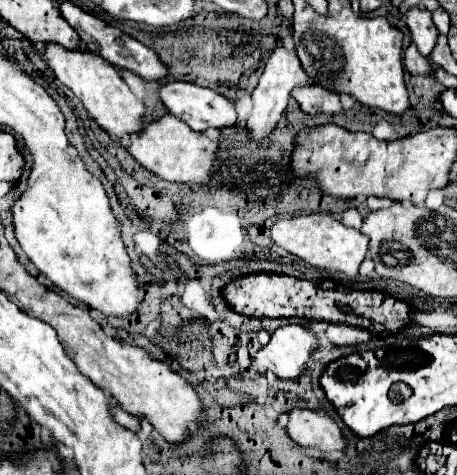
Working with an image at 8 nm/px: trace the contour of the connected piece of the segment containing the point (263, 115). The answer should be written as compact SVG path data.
M279 46L273 50L271 58L267 60L267 66L265 66L265 72L263 76L259 78L259 84L253 92L253 110L251 110L251 116L247 120L247 130L251 134L251 138L261 146L261 148L269 148L269 136L271 132L275 130L277 122L281 120L281 114L283 110L287 108L287 100L289 100L289 94L293 88L297 86L305 86L305 84L311 84L311 80L307 78L305 70L301 68L299 64L299 58L295 56L295 52L287 50L285 46Z

